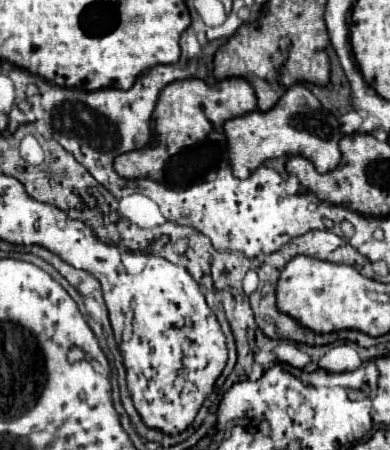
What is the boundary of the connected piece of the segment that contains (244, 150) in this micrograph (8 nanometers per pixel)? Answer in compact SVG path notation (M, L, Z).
M303 84L291 86L271 110L267 112L255 110L245 116L231 118L225 122L223 128L227 136L231 168L237 178L249 178L249 174L257 170L265 160L279 156L303 156L313 162L317 172L329 172L337 168L341 160L341 152L337 146L341 140L339 122L331 112L323 110L319 100Z

